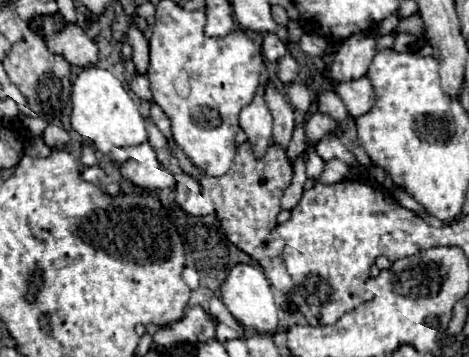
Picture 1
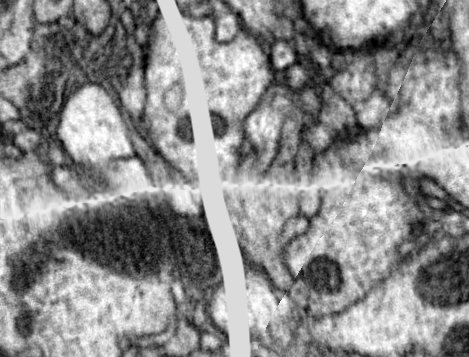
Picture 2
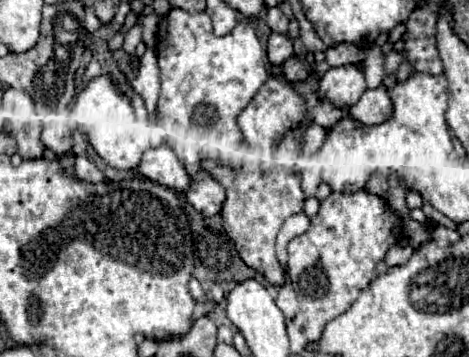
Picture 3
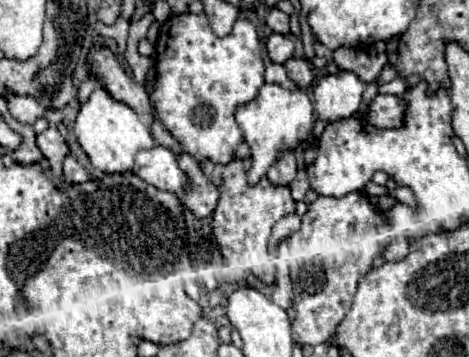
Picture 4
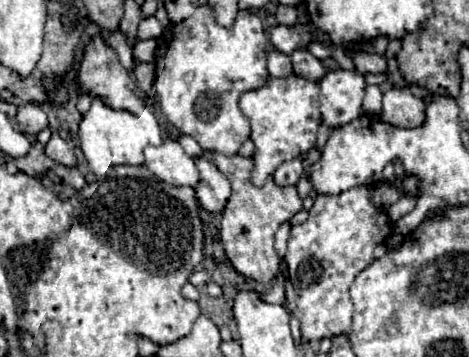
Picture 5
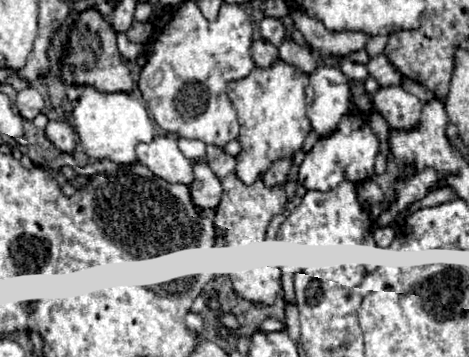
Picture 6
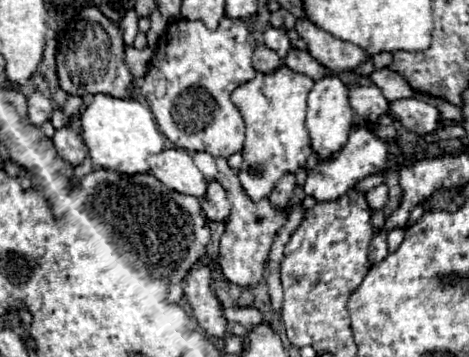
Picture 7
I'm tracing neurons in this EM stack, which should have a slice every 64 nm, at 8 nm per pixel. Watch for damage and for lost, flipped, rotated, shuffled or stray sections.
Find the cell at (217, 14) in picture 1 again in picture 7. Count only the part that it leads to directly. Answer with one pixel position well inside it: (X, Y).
(199, 3)

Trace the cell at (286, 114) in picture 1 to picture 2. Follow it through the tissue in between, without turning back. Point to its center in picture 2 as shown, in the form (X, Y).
(290, 142)

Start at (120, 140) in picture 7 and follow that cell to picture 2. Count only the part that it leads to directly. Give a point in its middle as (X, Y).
(92, 131)

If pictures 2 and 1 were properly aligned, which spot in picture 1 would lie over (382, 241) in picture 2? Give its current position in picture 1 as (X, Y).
(353, 248)

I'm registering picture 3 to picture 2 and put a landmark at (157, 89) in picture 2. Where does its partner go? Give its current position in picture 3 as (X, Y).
(171, 77)

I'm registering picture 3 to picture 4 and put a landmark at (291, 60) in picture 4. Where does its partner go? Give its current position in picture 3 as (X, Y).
(289, 58)

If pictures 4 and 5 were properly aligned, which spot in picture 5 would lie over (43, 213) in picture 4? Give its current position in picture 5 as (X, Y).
(44, 218)

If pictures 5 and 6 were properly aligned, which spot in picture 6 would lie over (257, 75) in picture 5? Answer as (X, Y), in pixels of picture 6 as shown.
(246, 69)

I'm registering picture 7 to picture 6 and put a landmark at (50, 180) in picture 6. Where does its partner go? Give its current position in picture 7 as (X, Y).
(43, 191)

